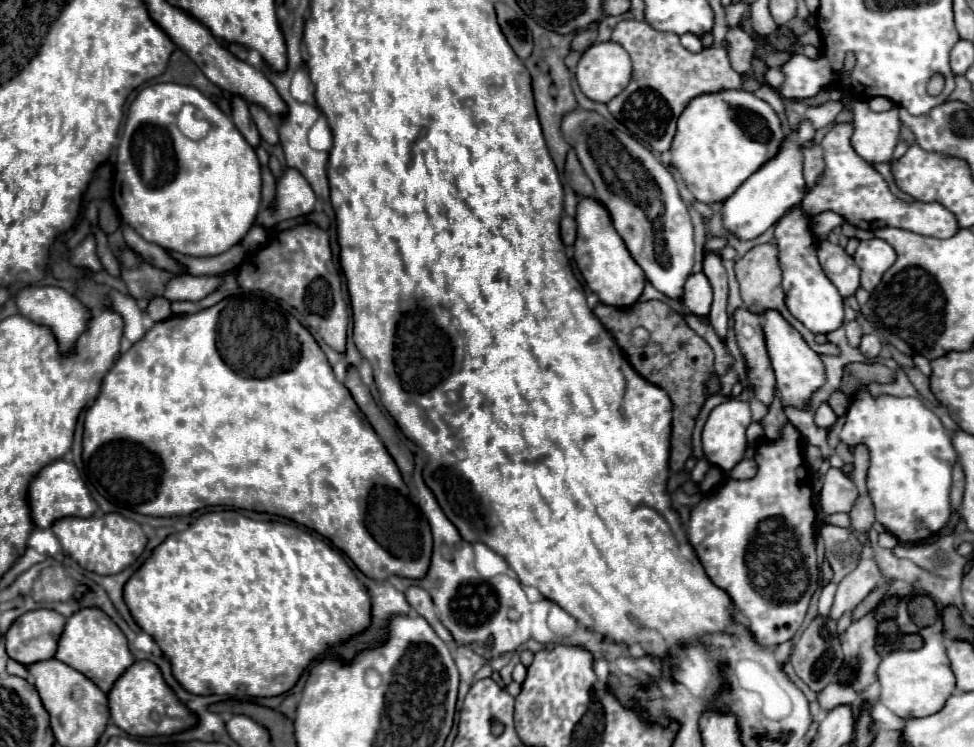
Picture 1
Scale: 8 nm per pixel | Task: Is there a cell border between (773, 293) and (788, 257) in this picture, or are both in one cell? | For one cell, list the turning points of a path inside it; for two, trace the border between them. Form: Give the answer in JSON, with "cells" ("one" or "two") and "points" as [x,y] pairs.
{"cells":"two","points":[[776,244],[778,248],[777,260],[782,272],[782,287],[786,294],[785,304],[789,308],[789,312],[815,335]]}

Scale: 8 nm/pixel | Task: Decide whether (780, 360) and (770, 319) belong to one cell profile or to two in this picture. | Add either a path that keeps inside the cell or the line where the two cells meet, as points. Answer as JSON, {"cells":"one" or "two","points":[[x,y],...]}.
{"cells":"one","points":[[782,340]]}

